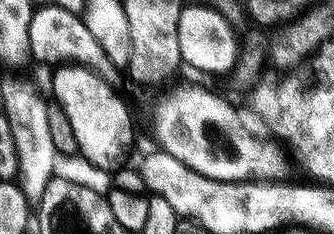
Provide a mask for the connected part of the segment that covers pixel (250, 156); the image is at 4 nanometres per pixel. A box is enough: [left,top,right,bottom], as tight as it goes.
[155,87,283,182]

